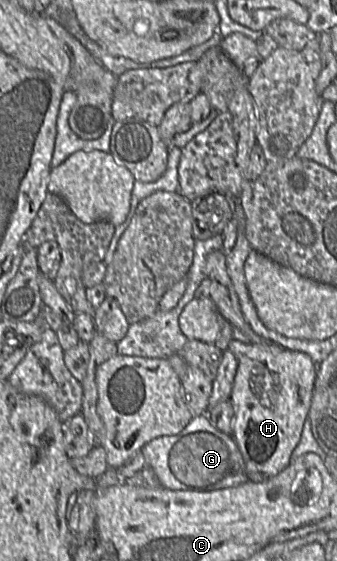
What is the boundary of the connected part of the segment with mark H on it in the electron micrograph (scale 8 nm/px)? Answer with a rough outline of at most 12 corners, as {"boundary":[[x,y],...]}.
{"boundary":[[232,338],[232,436],[249,480],[292,460],[318,365]]}

